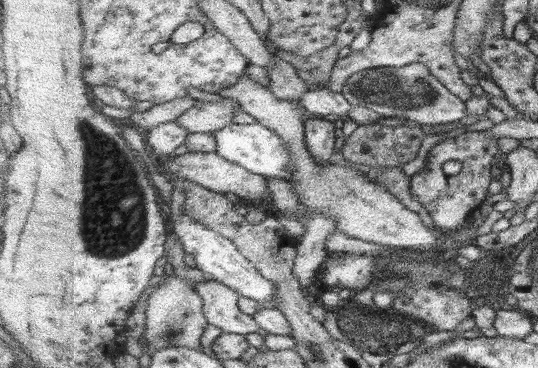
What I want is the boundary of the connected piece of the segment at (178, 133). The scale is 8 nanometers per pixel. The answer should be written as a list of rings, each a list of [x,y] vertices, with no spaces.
[[[176,120],[166,122],[147,131],[145,142],[149,144],[155,154],[158,154],[158,158],[162,160],[172,156],[172,152],[176,148],[180,148],[182,144],[185,144],[189,134],[189,130],[182,128],[182,125],[178,124],[178,120]]]

